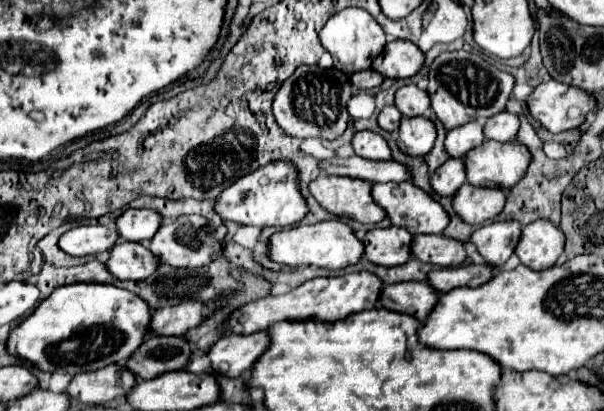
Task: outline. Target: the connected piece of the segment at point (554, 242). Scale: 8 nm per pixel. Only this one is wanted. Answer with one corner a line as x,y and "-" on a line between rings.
535,220
521,232
521,240
515,248
521,264
533,270
551,268
563,254
565,234
549,220

